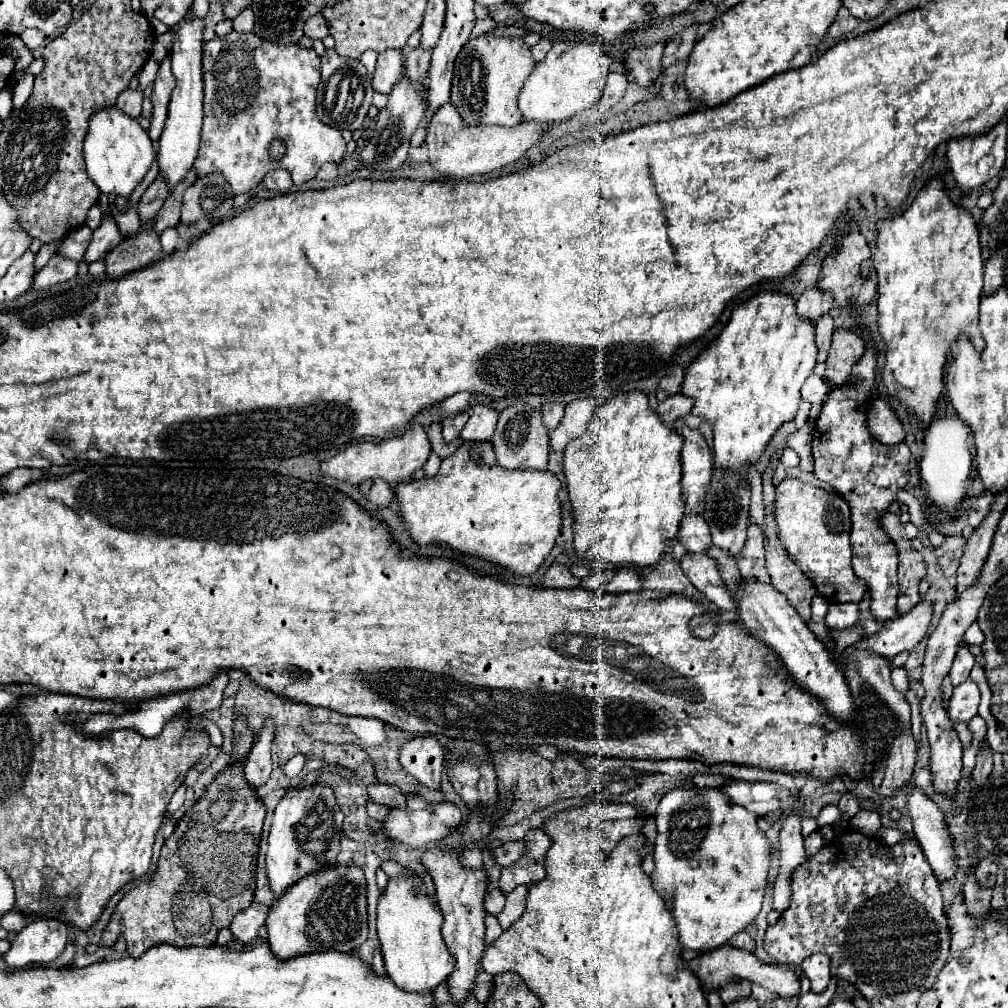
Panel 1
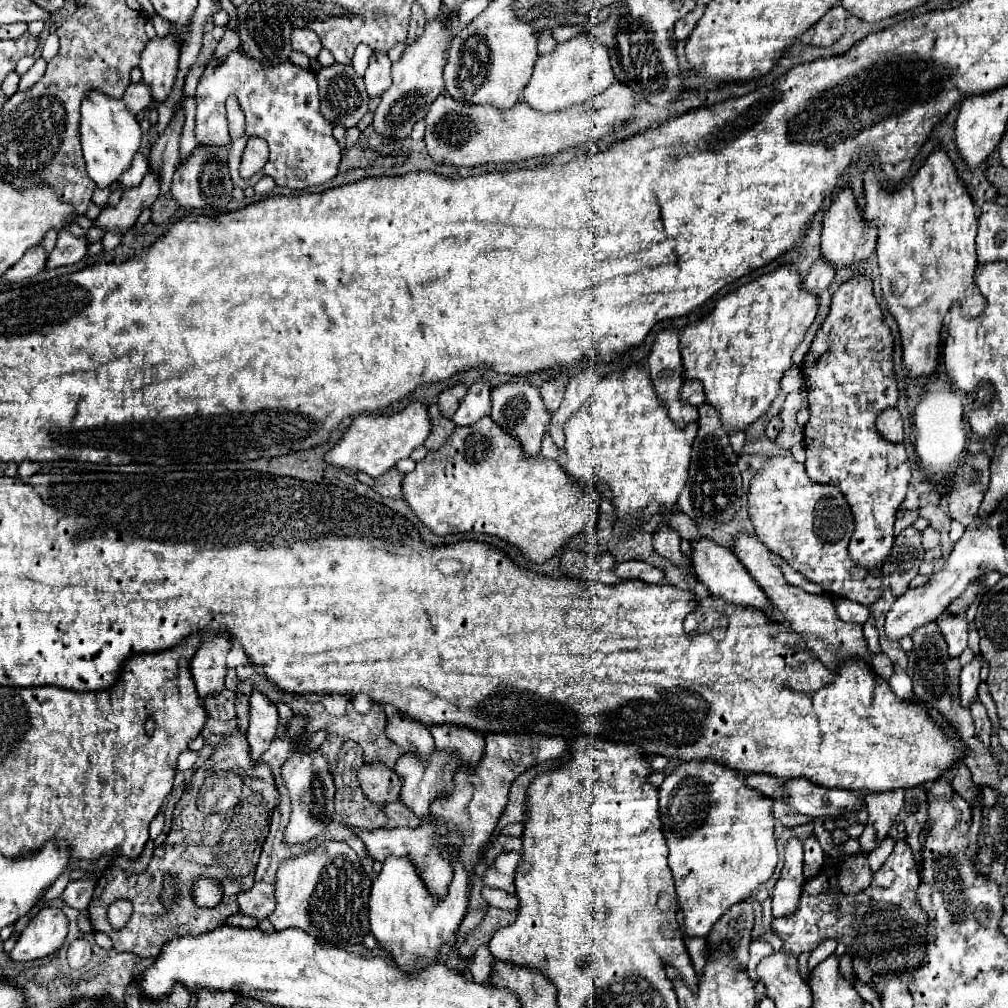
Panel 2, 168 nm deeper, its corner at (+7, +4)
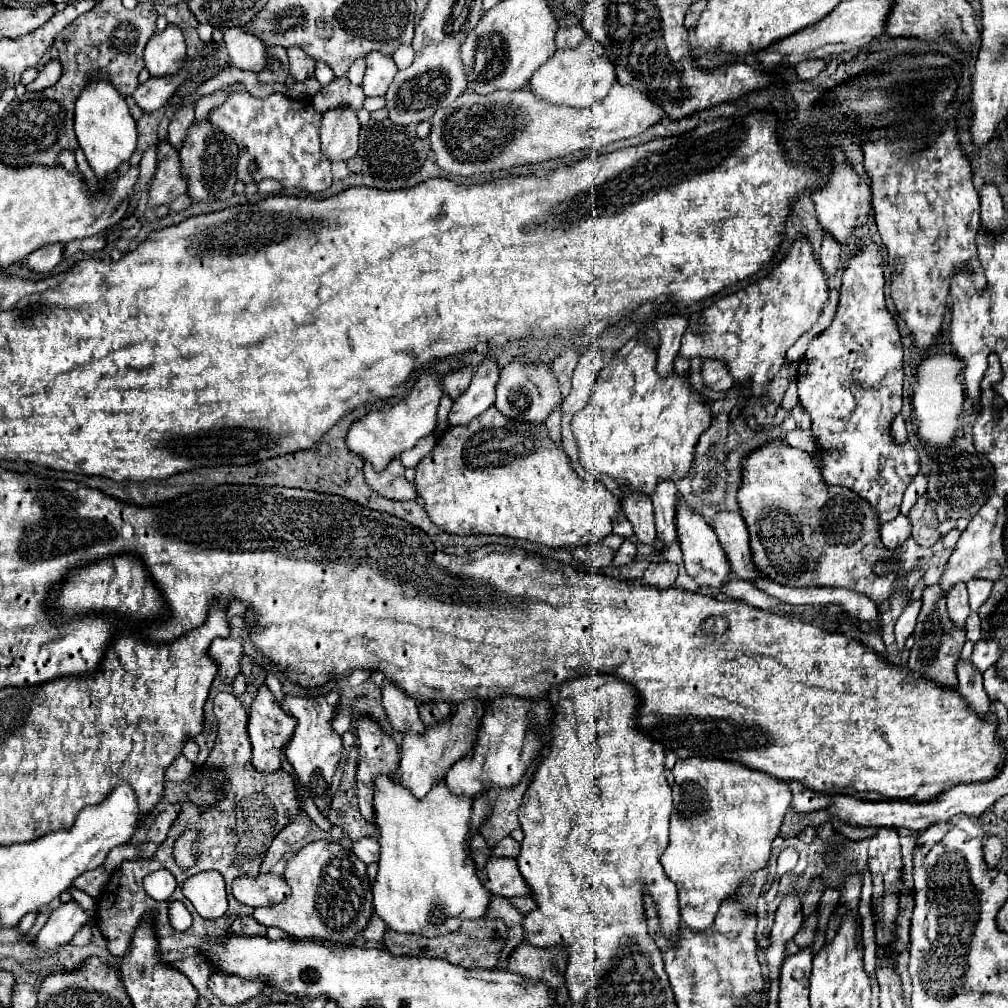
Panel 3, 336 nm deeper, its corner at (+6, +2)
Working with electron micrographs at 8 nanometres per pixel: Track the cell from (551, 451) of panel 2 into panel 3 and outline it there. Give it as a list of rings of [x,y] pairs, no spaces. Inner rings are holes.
[[[556,407],[556,409],[552,411],[552,415],[548,417],[546,429],[548,429],[550,439],[552,439],[556,445],[560,445],[560,409],[558,409],[558,407]]]

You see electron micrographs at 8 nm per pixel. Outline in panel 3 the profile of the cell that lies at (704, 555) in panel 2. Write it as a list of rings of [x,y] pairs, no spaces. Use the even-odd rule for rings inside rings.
[[[682,499],[678,503],[678,513],[676,513],[676,527],[678,527],[678,541],[684,553],[684,565],[688,575],[700,585],[700,587],[708,587],[708,589],[722,589],[728,583],[728,577],[732,575],[730,563],[724,555],[724,549],[720,547],[716,533],[712,531],[712,527],[696,513],[692,511]]]

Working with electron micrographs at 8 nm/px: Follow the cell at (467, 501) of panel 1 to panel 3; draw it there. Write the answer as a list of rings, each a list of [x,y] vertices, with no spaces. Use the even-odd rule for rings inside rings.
[[[490,407],[468,425],[450,427],[436,447],[416,465],[416,493],[436,527],[452,535],[504,535],[526,539],[544,547],[578,547],[598,543],[612,533],[618,499],[602,481],[586,481],[570,467],[570,459],[548,439],[544,425],[512,421]]]

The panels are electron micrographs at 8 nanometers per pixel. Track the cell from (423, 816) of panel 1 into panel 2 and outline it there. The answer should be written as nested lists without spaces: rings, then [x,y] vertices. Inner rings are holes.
[[[435,749],[425,761],[419,755],[413,753],[403,753],[397,763],[395,763],[395,773],[399,773],[399,777],[403,777],[403,789],[401,789],[401,801],[411,807],[411,811],[417,817],[425,817],[429,813],[430,805],[435,801],[435,797],[443,791],[451,791],[453,785],[453,775],[457,771],[457,767],[461,765],[461,757],[457,753],[451,751],[439,751]]]

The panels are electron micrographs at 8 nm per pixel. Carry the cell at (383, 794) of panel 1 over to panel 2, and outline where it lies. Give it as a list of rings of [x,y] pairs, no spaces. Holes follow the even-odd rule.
[[[373,761],[373,763],[365,763],[359,769],[359,783],[361,783],[363,795],[371,803],[385,805],[399,799],[403,779],[387,765]]]

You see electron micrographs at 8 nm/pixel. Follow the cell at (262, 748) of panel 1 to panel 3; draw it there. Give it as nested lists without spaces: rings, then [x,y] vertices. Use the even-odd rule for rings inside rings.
[[[262,685],[258,689],[258,695],[254,697],[254,703],[250,707],[250,715],[248,715],[248,733],[250,733],[250,741],[252,741],[252,765],[258,771],[264,773],[272,773],[276,769],[280,769],[280,755],[284,745],[288,743],[288,739],[292,737],[296,727],[296,719],[288,713],[282,711],[282,707],[274,701],[274,695],[270,693],[270,689],[266,685]]]

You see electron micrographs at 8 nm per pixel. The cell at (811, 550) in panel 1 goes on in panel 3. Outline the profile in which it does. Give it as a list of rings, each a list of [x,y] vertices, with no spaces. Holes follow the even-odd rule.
[[[772,441],[752,451],[744,461],[744,475],[742,487],[738,491],[738,503],[740,513],[750,531],[754,561],[768,579],[792,587],[850,589],[870,597],[876,605],[888,601],[894,589],[896,571],[878,573],[876,563],[894,559],[894,553],[882,545],[880,535],[876,533],[878,517],[874,509],[850,489],[826,485],[820,477],[820,469],[814,463],[810,463],[806,451],[788,447],[784,441]],[[778,511],[782,511],[784,517],[778,517]]]

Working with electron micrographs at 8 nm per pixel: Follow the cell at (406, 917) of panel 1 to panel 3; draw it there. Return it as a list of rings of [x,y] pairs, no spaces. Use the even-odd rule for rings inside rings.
[[[390,777],[376,779],[376,793],[374,793],[374,807],[376,807],[376,823],[380,827],[380,869],[372,887],[374,893],[374,911],[386,923],[388,929],[400,933],[418,933],[426,935],[426,929],[432,927],[434,935],[446,935],[460,927],[466,919],[480,919],[486,913],[490,891],[480,885],[476,875],[476,867],[470,859],[468,837],[480,827],[482,819],[488,813],[488,799],[480,797],[454,797],[450,795],[444,781],[436,783],[428,797],[422,801],[414,799],[414,795],[402,787],[398,781]]]

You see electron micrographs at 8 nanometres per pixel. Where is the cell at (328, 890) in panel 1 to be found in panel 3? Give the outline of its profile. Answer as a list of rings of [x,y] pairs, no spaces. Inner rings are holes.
[[[324,839],[308,843],[286,861],[284,879],[292,889],[290,897],[280,905],[254,909],[258,923],[276,925],[296,939],[314,937],[348,945],[362,937],[374,913],[372,883],[366,875],[366,865],[350,849]]]

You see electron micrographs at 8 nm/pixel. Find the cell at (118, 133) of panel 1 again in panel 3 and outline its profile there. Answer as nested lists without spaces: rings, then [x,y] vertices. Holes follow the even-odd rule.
[[[92,79],[76,99],[74,131],[90,167],[100,181],[104,181],[106,175],[114,173],[118,165],[128,161],[138,147],[138,127],[124,97],[112,87],[112,83],[102,79]]]

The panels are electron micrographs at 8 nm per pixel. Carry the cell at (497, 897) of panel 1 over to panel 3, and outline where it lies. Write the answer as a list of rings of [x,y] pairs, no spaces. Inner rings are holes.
[[[512,897],[508,899],[520,913],[528,913],[532,909],[536,909],[536,903],[532,901],[532,897]]]

